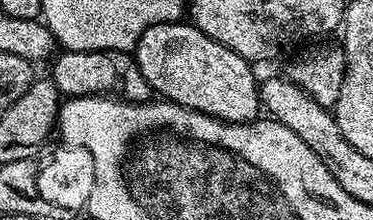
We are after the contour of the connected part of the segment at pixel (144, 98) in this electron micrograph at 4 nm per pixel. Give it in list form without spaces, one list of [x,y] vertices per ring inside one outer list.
[[[59,50],[49,64],[48,78],[56,85],[59,96],[79,99],[85,95],[121,97],[127,103],[151,102],[148,81],[138,72],[133,54],[124,51],[67,51]]]

